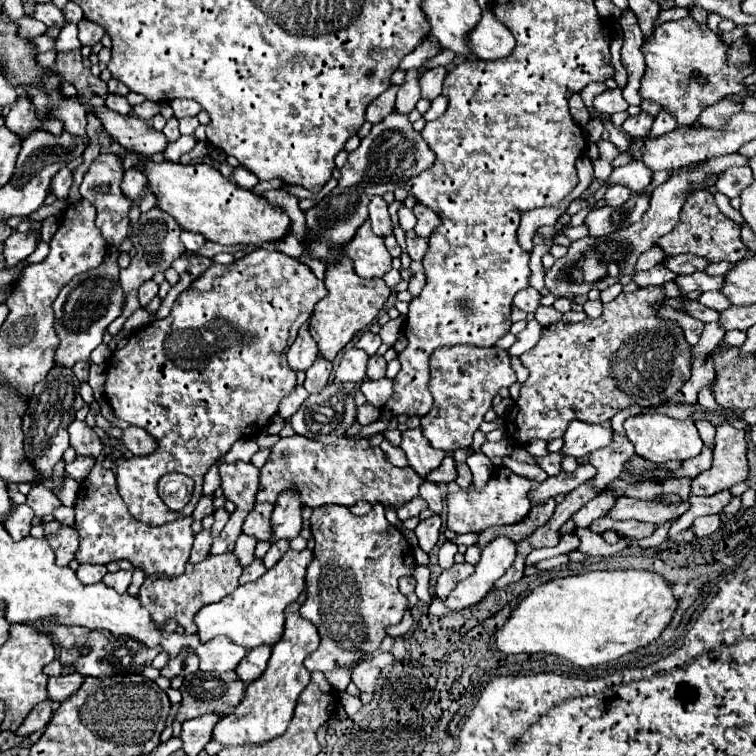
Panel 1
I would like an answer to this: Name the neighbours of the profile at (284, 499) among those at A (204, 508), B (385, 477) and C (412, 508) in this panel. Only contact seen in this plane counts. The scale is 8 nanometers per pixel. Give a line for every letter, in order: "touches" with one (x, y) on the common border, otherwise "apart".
A: apart
B: touches (288, 488)
C: apart

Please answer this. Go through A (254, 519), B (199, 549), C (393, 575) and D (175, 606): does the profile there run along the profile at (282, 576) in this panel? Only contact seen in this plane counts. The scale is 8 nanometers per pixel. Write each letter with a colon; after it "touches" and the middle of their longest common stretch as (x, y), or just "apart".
A: apart
B: apart
C: touches (306, 570)
D: touches (206, 605)

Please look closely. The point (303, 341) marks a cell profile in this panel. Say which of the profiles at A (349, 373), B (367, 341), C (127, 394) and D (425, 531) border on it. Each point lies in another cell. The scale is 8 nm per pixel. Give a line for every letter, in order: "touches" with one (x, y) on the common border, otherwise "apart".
A: apart
B: apart
C: touches (291, 345)
D: apart

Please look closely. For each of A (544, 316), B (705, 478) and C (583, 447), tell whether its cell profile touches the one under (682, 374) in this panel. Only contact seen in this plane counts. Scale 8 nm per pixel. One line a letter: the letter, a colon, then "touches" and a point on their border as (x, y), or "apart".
A: touches (551, 323)
B: apart
C: touches (583, 421)

